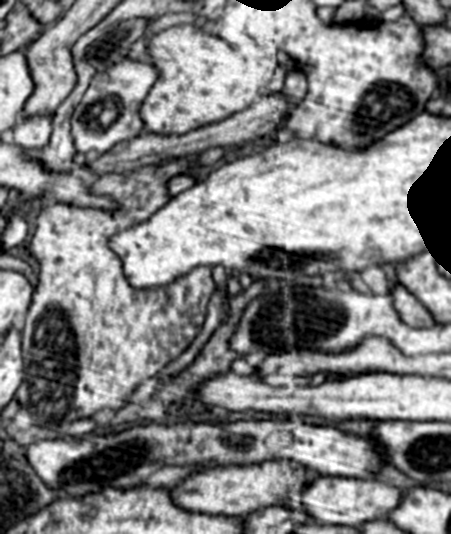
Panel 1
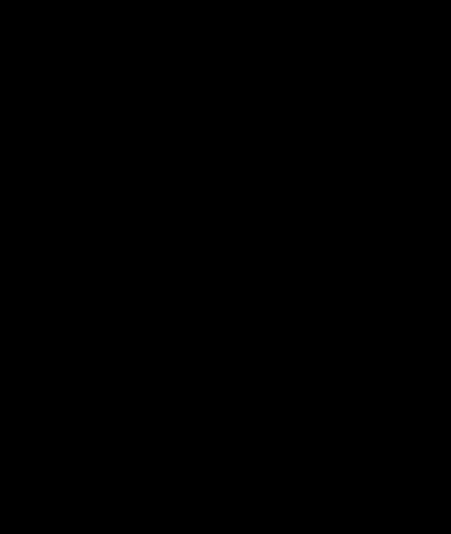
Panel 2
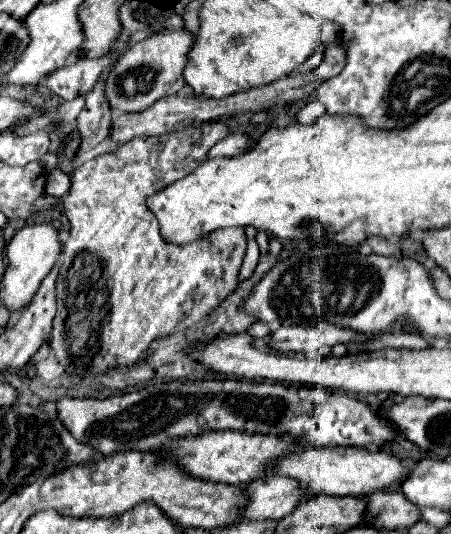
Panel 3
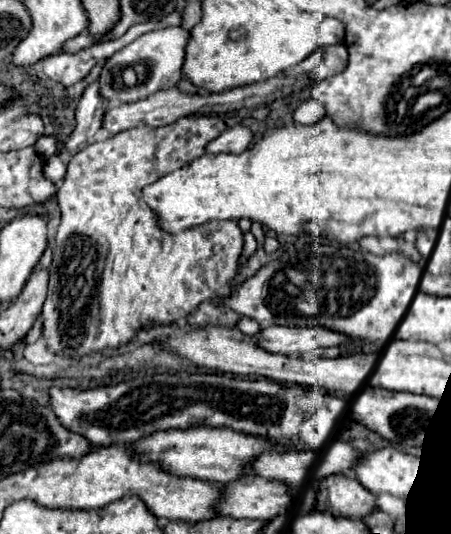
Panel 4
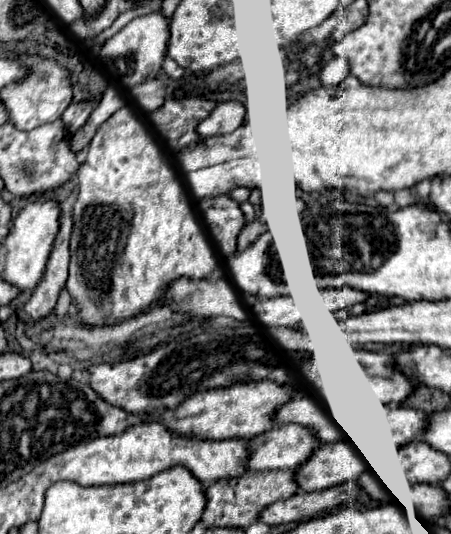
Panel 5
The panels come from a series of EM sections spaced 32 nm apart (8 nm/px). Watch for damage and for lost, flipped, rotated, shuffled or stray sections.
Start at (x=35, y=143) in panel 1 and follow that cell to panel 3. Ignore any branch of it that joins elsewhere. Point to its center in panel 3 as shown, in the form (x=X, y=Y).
(x=78, y=80)

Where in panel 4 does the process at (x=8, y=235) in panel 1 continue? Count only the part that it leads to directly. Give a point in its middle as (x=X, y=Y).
(x=55, y=168)

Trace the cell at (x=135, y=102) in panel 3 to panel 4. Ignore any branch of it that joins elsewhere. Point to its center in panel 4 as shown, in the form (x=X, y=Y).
(x=163, y=52)

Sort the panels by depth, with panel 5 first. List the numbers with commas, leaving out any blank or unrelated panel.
5, 4, 3, 1

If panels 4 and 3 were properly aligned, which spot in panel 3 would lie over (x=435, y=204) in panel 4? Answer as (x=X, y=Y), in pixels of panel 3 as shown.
(x=435, y=200)

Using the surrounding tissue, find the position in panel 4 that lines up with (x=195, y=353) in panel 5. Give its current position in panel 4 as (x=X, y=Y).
(x=158, y=391)

